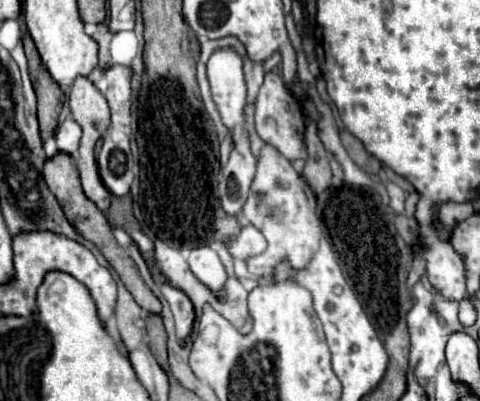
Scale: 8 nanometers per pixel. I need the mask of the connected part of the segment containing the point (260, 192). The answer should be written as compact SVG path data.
M264 145L258 157L258 171L252 181L250 197L242 209L244 219L256 225L268 241L268 249L248 259L248 271L256 277L270 277L280 259L288 259L294 269L304 269L318 249L320 227L316 217L316 199L306 191L306 181L294 171L292 163L284 159L272 145Z

